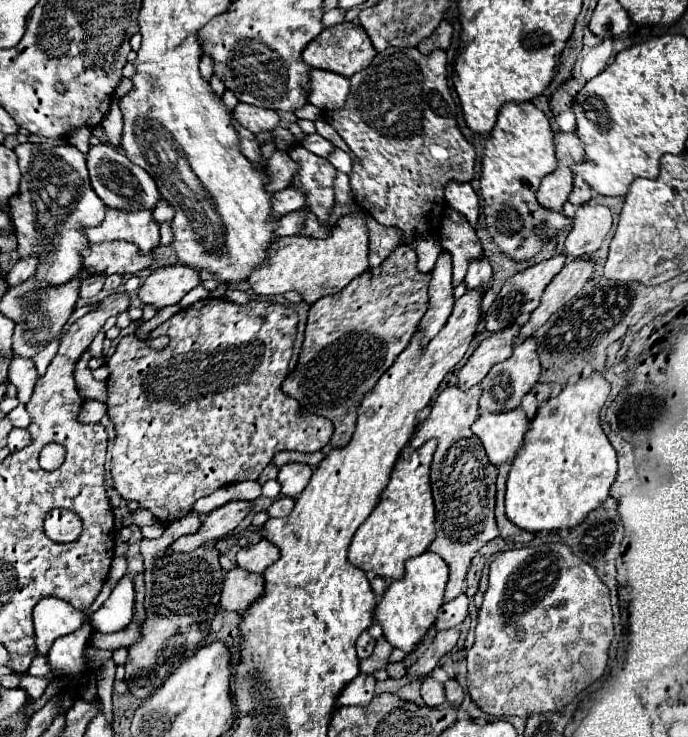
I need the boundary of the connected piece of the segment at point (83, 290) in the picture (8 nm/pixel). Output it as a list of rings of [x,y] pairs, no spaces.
[[[88,276],[82,280],[82,286],[80,286],[80,298],[94,298],[102,286],[104,286],[104,276]]]

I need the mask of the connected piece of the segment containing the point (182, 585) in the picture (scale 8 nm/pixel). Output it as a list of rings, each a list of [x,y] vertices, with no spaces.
[[[190,512],[170,524],[160,538],[144,538],[140,542],[146,578],[146,620],[140,626],[142,636],[128,648],[124,678],[136,698],[152,696],[152,692],[162,686],[166,676],[204,644],[210,632],[210,622],[218,610],[218,598],[226,578],[226,572],[220,566],[220,552],[200,546],[192,554],[164,554],[180,536],[194,534],[200,526],[200,518]]]

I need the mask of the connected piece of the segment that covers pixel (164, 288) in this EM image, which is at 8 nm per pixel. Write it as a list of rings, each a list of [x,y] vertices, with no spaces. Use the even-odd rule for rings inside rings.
[[[164,266],[146,278],[138,296],[142,304],[148,304],[160,310],[160,308],[178,304],[198,284],[200,284],[200,276],[194,268]]]

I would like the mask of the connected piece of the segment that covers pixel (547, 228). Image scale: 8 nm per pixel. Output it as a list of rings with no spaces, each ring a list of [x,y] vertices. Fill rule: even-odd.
[[[532,102],[506,104],[500,110],[498,122],[486,142],[480,194],[484,200],[486,224],[496,246],[514,260],[530,260],[542,250],[546,238],[552,238],[558,230],[572,226],[572,222],[562,212],[546,210],[536,200],[542,178],[554,172],[556,166],[554,132],[550,128],[548,116]]]

